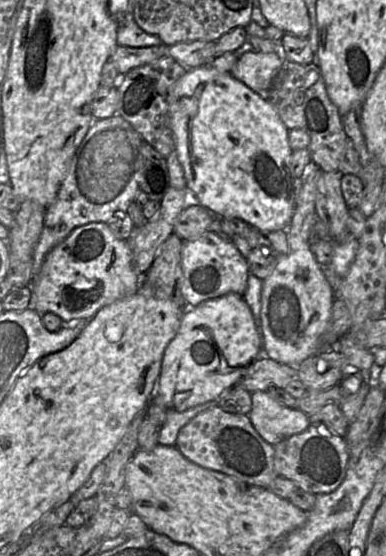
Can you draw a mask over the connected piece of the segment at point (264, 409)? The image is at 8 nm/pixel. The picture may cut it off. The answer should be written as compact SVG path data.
M265 391L253 392L251 402L248 417L254 429L271 445L301 433L311 425L307 414L278 403Z

